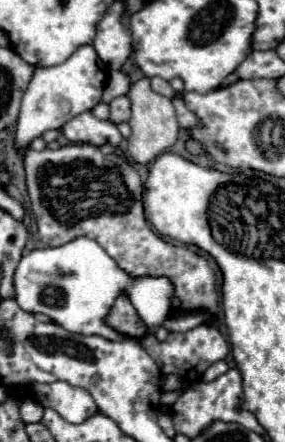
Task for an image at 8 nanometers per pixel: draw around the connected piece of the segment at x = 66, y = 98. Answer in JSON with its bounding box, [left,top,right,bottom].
[17,46,107,148]

